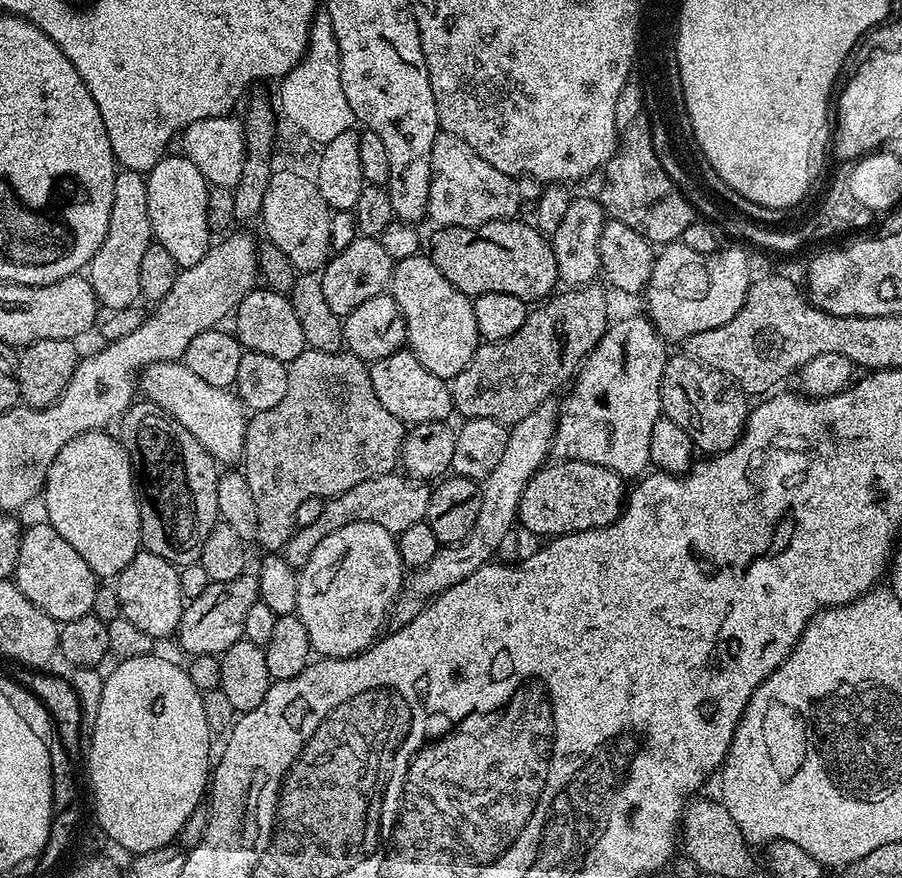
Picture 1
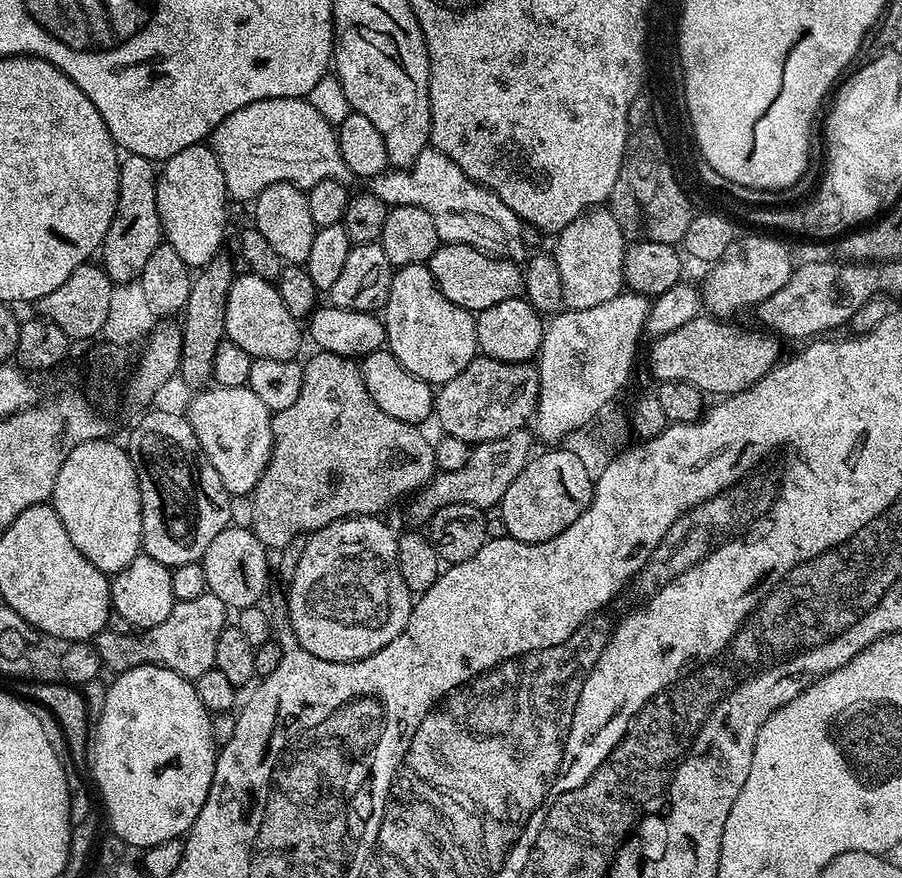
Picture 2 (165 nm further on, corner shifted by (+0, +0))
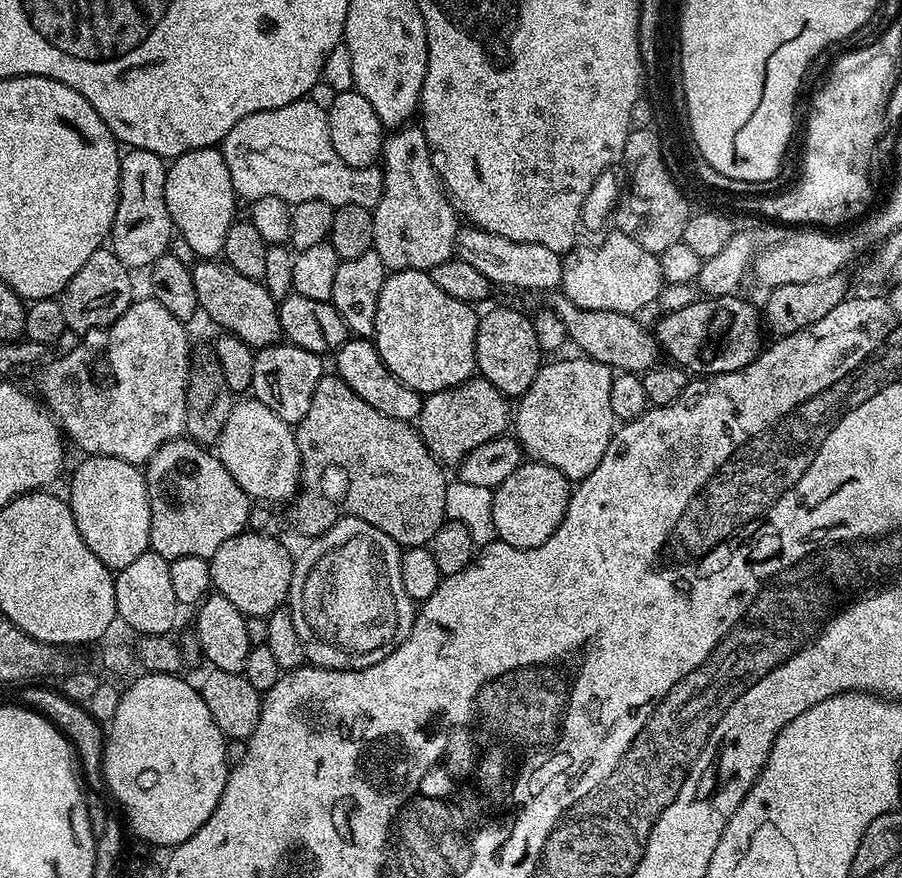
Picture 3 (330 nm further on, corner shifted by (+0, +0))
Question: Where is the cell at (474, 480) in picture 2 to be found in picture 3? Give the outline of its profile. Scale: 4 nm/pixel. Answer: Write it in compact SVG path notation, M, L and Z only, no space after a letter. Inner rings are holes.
M580 354L573 360L541 363L536 375L540 382L532 384L514 408L514 436L520 441L523 455L537 464L554 466L570 482L594 474L618 424L614 410L610 410L613 375L613 369ZM543 380L548 380L548 384L543 384Z

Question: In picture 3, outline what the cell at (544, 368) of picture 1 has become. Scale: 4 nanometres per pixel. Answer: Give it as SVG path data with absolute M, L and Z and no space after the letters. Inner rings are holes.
M473 378L441 392L427 393L418 421L418 431L424 439L424 445L444 466L459 465L460 459L470 450L474 450L474 446L482 446L482 442L490 442L505 435L509 428L509 397L483 378Z

